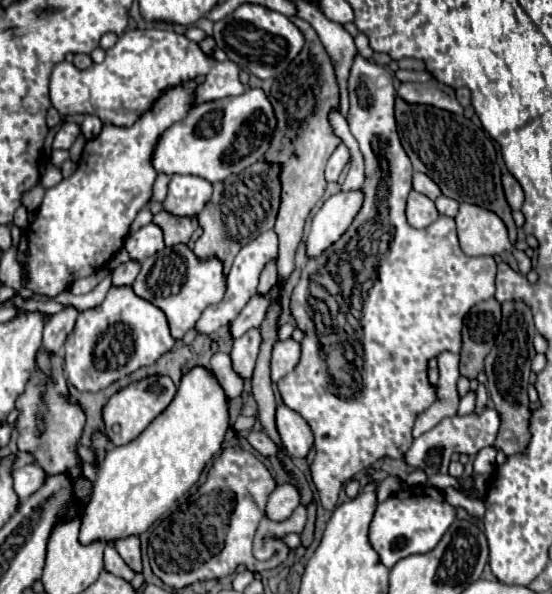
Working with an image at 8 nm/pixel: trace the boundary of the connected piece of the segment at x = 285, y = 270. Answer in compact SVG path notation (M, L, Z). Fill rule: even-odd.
M289 17L305 35L305 47L293 59L293 65L285 75L275 77L269 101L273 101L275 113L277 113L277 133L273 135L273 145L265 153L265 161L277 161L281 165L281 183L283 183L283 195L281 195L281 209L275 223L275 233L279 235L279 277L289 279L293 271L293 257L295 249L303 235L303 225L309 215L309 211L315 207L315 203L323 197L325 191L325 163L335 151L335 147L341 143L333 133L329 133L329 121L327 113L331 107L337 107L337 81L333 77L333 67L329 61L329 55L325 53L325 47L321 45L315 29L301 21L299 17Z

